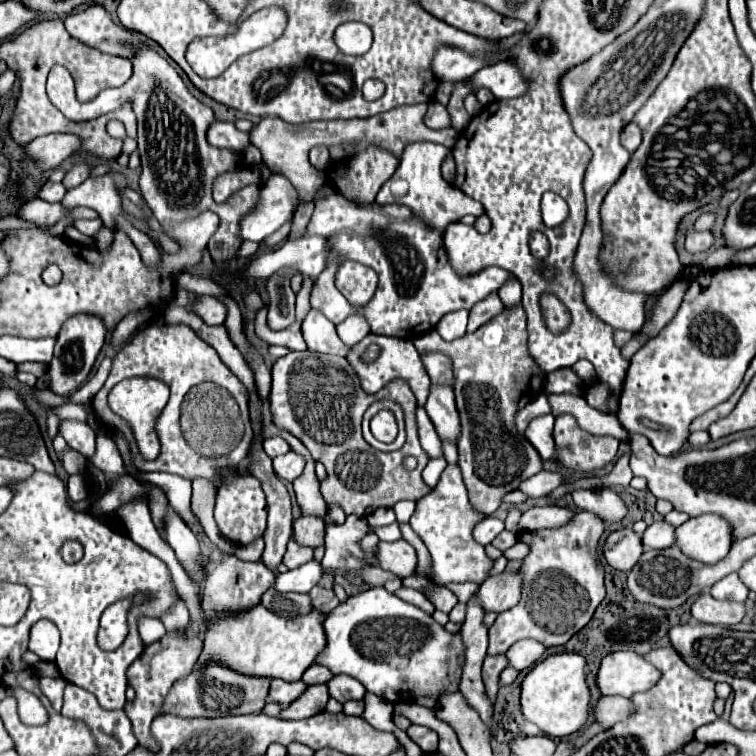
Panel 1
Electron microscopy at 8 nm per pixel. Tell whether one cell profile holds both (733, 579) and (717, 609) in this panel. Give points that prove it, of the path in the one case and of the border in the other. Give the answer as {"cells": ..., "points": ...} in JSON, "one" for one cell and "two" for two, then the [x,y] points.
{"cells":"two","points":[[709,590],[710,593],[713,595],[713,598],[718,598],[719,600],[730,600],[735,602],[747,603]]}

